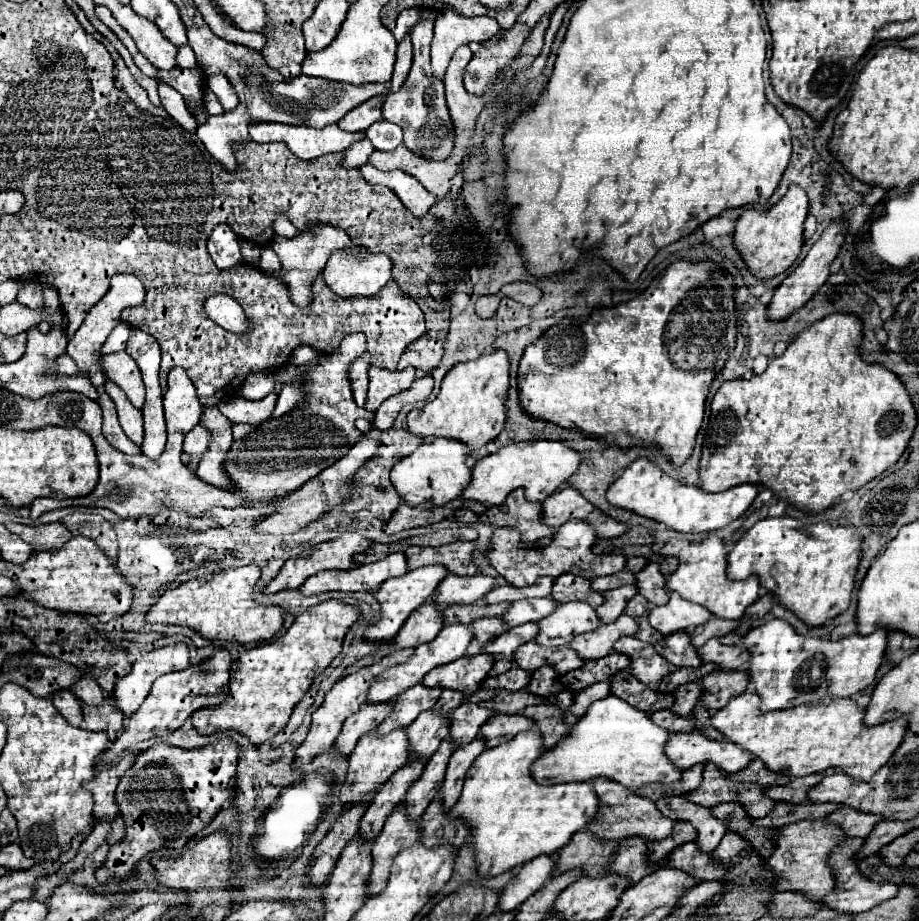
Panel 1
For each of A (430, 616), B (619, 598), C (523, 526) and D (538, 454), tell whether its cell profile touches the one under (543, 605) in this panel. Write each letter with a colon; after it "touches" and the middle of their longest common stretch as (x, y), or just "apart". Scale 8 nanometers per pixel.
A: apart
B: apart
C: apart
D: apart

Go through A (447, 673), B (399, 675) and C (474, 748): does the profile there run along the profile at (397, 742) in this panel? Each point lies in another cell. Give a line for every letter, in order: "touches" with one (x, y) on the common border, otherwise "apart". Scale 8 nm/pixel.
A: apart
B: apart
C: apart

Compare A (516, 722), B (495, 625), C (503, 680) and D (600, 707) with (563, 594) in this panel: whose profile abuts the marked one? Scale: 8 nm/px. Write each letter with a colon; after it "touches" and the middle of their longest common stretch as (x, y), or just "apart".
A: apart
B: apart
C: apart
D: apart

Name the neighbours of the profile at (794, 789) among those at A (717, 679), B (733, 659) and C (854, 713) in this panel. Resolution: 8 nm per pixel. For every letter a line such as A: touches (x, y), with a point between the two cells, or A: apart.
A: apart
B: apart
C: touches (807, 775)

